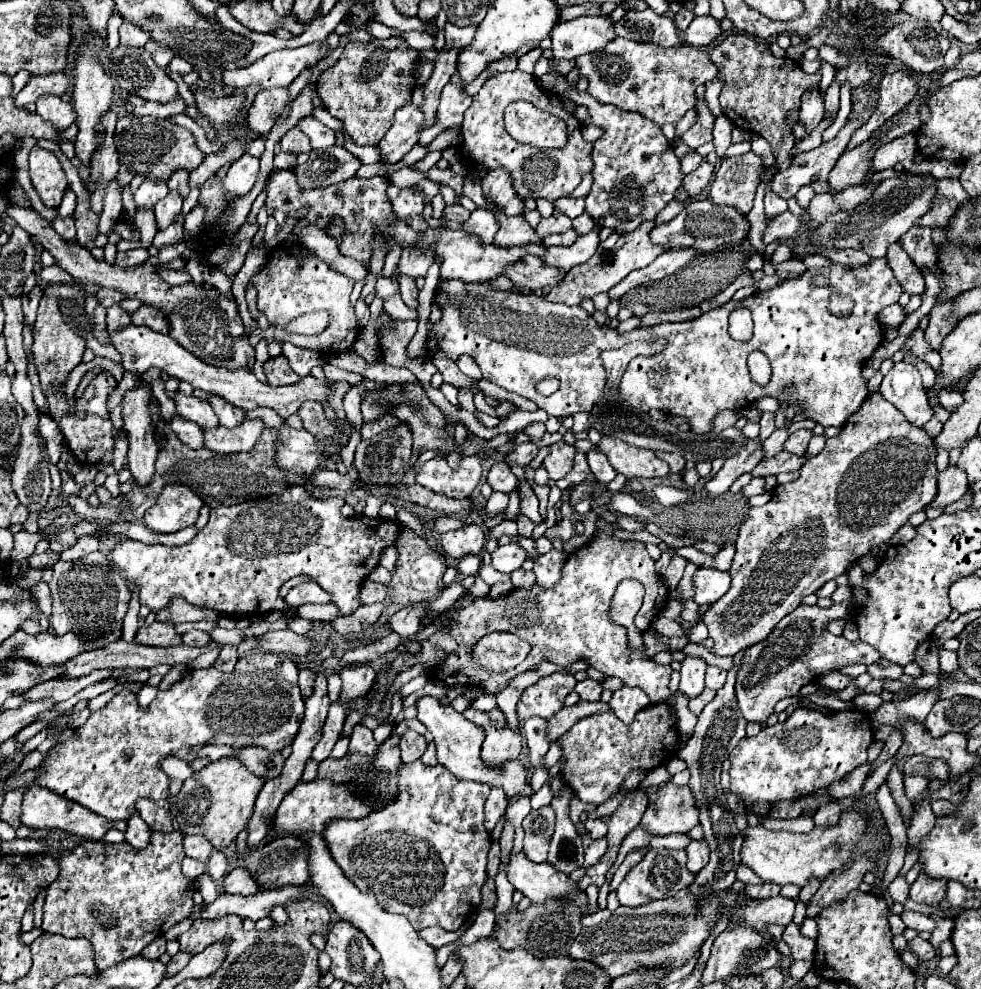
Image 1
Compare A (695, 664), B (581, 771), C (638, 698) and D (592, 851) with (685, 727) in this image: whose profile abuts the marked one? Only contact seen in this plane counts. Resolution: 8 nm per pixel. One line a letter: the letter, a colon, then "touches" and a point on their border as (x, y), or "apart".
A: touches (683, 694)
B: touches (678, 727)
C: apart
D: apart

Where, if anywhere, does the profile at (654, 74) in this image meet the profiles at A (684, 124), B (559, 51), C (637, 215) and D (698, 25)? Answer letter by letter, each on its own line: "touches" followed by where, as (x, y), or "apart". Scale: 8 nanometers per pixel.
A: touches (683, 115)
B: touches (596, 50)
C: touches (624, 108)
D: touches (693, 45)

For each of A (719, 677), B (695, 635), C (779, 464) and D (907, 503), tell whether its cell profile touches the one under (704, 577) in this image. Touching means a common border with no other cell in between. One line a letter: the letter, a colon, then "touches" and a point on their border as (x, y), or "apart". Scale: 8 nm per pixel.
A: apart
B: apart
C: apart
D: touches (726, 591)

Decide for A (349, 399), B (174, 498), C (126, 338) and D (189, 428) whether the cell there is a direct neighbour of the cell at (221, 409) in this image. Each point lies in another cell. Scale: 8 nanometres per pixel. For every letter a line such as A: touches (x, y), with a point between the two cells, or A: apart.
A: apart
B: apart
C: touches (227, 401)
D: apart

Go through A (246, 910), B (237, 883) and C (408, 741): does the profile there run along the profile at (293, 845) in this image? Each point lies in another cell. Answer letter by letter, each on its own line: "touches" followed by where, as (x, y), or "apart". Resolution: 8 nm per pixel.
A: touches (285, 886)
B: touches (252, 876)
C: apart

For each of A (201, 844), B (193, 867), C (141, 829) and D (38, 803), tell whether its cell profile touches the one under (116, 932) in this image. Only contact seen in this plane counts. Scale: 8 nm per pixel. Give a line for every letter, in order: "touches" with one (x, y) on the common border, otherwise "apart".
A: touches (183, 846)
B: touches (183, 872)
C: touches (140, 848)
D: touches (92, 839)

